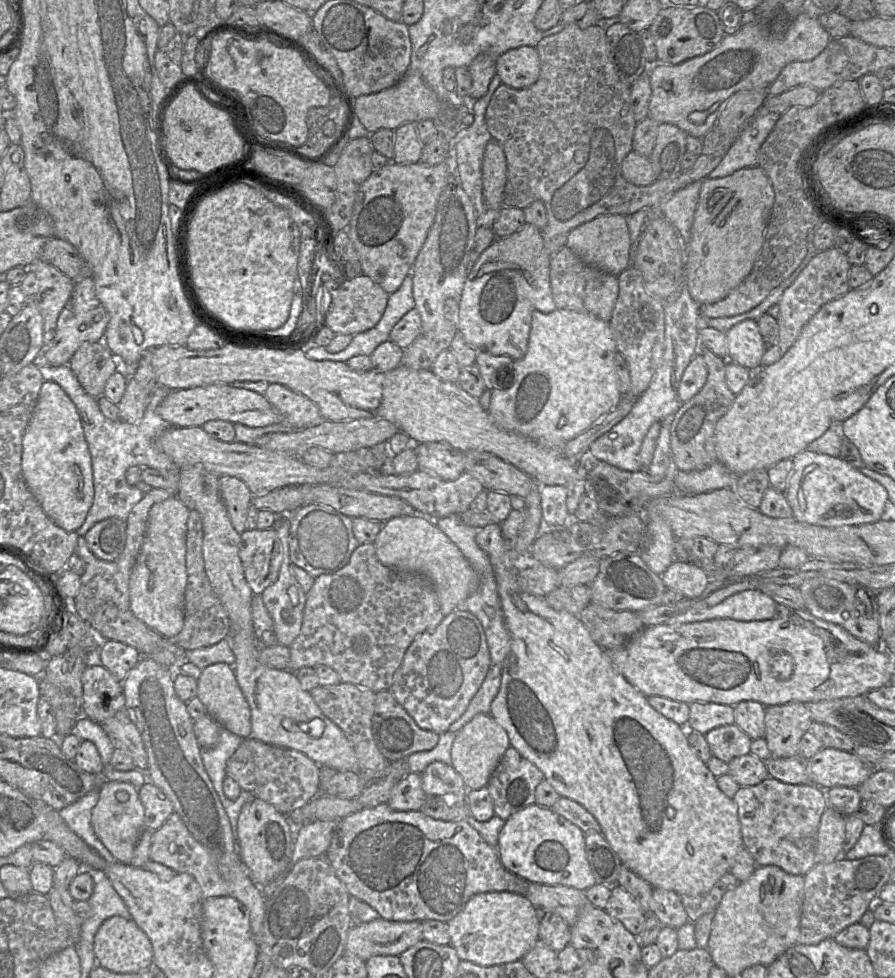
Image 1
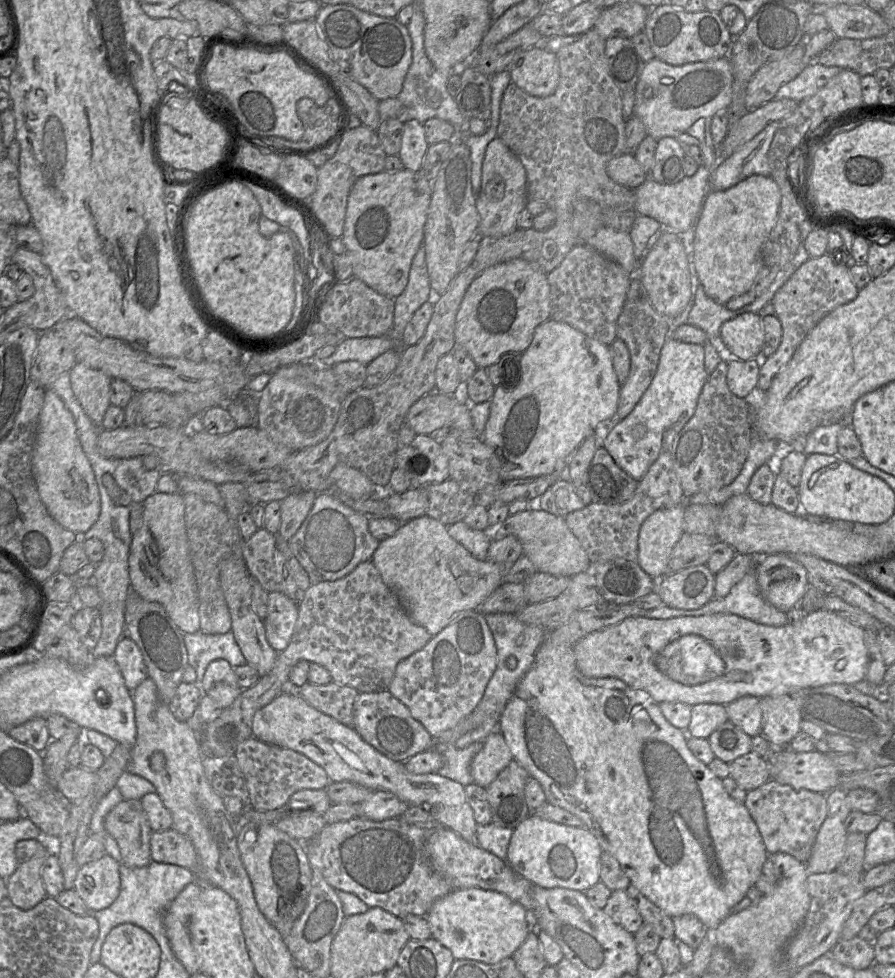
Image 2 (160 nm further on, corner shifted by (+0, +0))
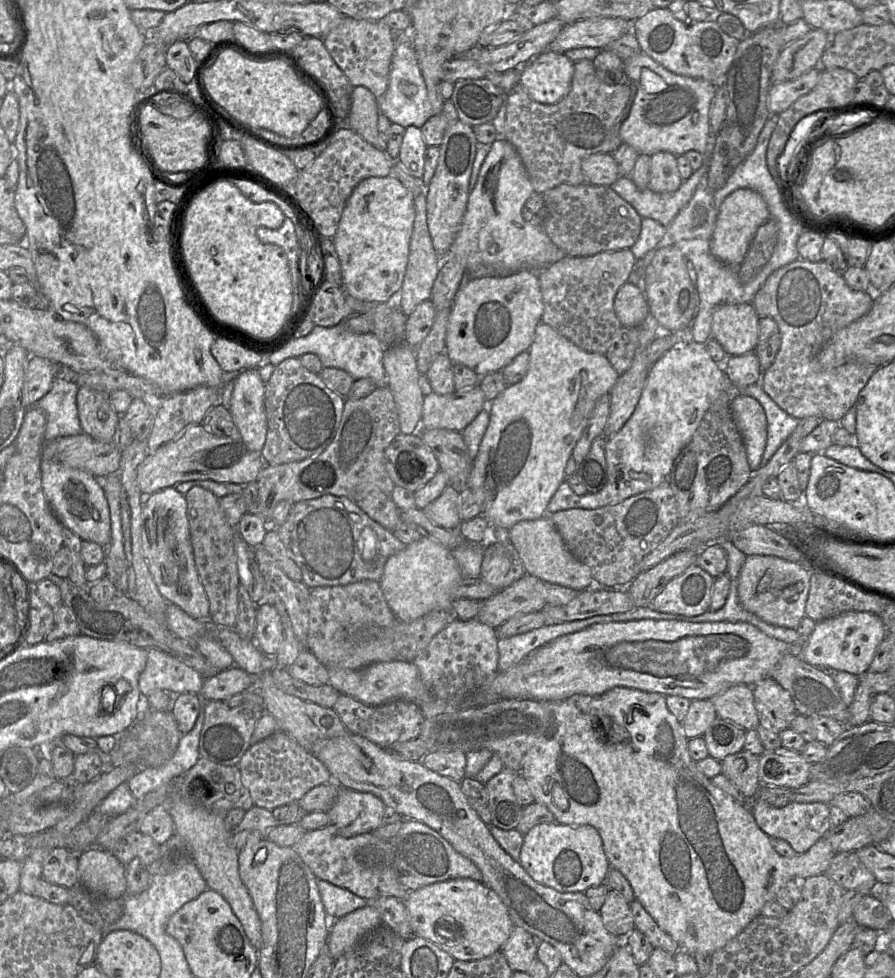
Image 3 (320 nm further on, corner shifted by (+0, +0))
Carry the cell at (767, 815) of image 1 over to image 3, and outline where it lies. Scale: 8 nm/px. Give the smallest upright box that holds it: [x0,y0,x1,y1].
[749,800,832,854]

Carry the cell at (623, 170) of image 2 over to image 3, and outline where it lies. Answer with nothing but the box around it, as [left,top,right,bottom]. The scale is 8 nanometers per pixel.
[581,153,619,186]

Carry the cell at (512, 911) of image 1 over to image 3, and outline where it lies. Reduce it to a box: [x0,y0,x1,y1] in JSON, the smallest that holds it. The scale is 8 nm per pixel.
[403,878,514,960]

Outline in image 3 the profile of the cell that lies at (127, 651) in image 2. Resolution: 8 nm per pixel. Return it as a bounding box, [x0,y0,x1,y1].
[138,648,204,696]

